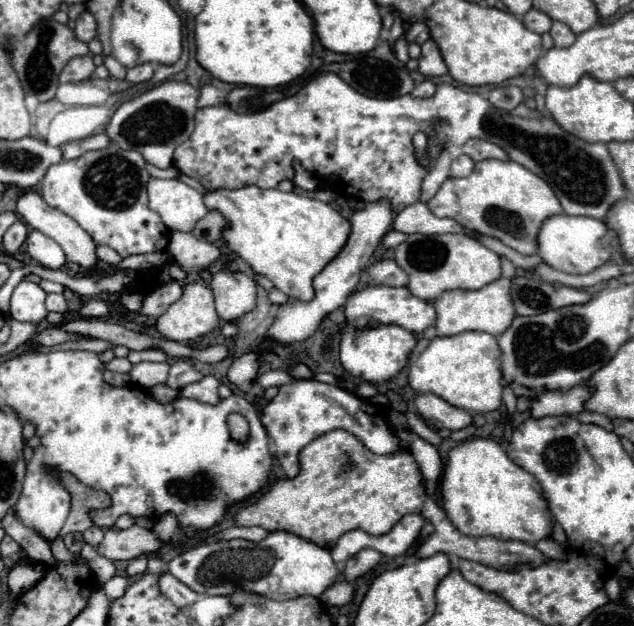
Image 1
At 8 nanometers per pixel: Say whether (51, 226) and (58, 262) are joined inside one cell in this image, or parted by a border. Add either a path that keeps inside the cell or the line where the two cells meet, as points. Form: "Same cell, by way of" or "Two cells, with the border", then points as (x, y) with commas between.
Two cells, with the border (30, 229), (39, 230), (52, 238), (52, 240), (55, 240), (64, 251), (68, 262)

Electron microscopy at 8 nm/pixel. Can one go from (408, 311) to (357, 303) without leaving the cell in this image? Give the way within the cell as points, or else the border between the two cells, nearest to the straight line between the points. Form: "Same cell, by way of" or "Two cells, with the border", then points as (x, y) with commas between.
Same cell, by way of (390, 308)

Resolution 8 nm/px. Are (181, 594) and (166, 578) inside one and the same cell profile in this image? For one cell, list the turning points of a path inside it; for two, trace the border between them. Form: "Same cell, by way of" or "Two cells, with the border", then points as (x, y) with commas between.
Same cell, by way of (183, 590)

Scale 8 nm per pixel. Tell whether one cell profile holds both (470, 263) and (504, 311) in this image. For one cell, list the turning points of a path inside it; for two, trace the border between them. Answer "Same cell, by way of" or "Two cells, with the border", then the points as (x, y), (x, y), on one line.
Two cells, with the border (429, 301), (435, 300), (442, 292), (448, 290), (479, 290), (495, 282), (498, 278), (501, 278), (501, 257)

